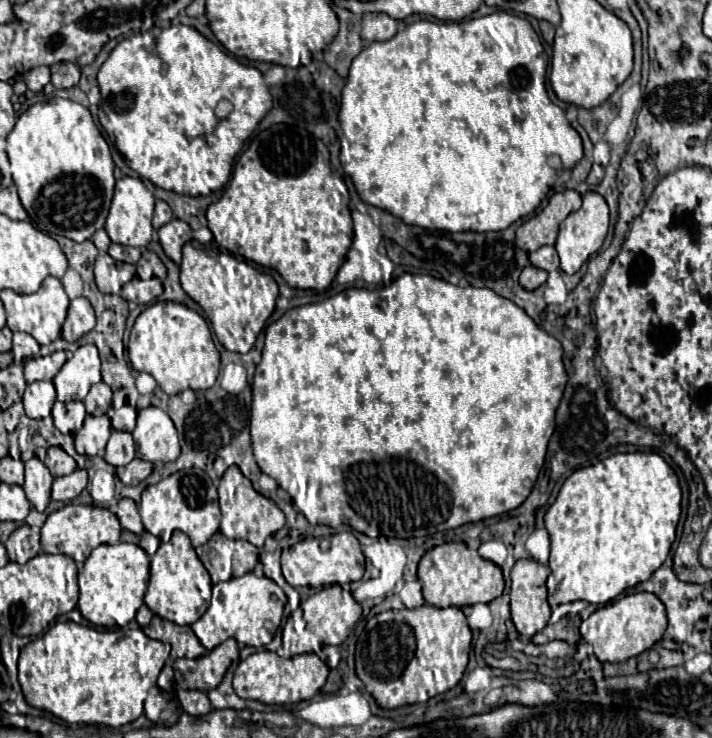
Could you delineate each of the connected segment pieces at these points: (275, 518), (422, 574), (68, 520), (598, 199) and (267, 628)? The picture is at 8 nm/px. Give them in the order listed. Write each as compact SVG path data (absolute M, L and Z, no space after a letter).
M231 465L219 483L219 503L221 503L221 533L229 539L245 539L253 543L255 547L263 547L265 539L273 533L277 533L285 525L283 511L275 505L273 499L267 499L265 495L257 493L251 485L251 481L239 471L239 467Z
M445 543L431 549L419 561L419 581L423 585L423 599L433 607L463 607L475 603L491 603L503 593L505 581L501 569L483 559L465 543Z
M71 503L47 517L45 525L41 527L41 549L45 553L63 553L73 557L77 563L83 563L95 547L103 543L109 545L119 543L119 535L121 535L121 523L109 509Z
M595 191L583 193L581 209L573 211L561 223L561 229L559 229L559 237L557 237L555 247L557 247L559 259L561 259L561 269L565 273L579 271L579 267L589 259L589 255L599 251L599 247L603 245L603 239L607 235L607 229L609 229L609 207L607 207L607 201Z
M247 573L243 577L233 577L229 581L213 585L213 597L211 597L209 609L191 627L199 637L199 641L203 643L203 647L209 651L221 645L223 641L227 641L229 637L235 637L243 645L261 649L267 643L271 643L281 623L285 603L287 603L287 597L275 581Z

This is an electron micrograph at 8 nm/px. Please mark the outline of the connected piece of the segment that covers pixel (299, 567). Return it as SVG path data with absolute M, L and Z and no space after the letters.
M343 531L343 533L331 535L329 541L331 541L331 547L327 551L319 549L317 537L307 537L307 539L299 541L297 545L282 551L281 570L289 585L293 585L293 587L303 587L303 585L327 587L327 585L333 585L333 583L343 585L343 583L359 581L363 577L365 557L363 557L363 551L361 551L357 537L349 531Z

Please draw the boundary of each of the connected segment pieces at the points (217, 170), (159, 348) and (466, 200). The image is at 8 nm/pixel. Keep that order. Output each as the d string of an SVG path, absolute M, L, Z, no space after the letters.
M171 25L167 29L159 29L153 27L147 33L137 33L129 39L123 39L107 57L107 61L103 63L103 67L99 69L97 75L99 81L99 89L101 89L101 103L99 103L99 123L105 129L105 133L109 135L109 139L113 141L115 149L125 157L125 163L137 171L143 179L149 179L153 185L165 189L165 191L175 191L181 195L191 195L191 197L199 197L199 195L209 195L217 189L221 189L229 177L231 177L231 169L235 163L235 155L241 151L245 139L257 129L259 121L267 115L267 111L271 109L271 93L269 87L263 79L263 75L255 69L255 67L247 67L239 61L235 61L235 57L227 55L221 47L217 47L215 43L211 43L209 39L205 39L197 29L187 27L187 25Z
M157 301L137 317L127 351L133 369L153 375L167 395L179 395L185 389L205 391L213 387L221 367L207 321L193 309L173 301Z
M495 11L487 17L465 19L465 21L417 21L399 31L393 39L371 43L365 47L351 63L347 83L343 87L338 114L339 126L336 128L340 140L340 161L343 171L353 179L353 185L359 197L379 209L389 211L391 215L403 219L409 225L425 229L443 229L443 231L501 231L515 223L519 217L531 215L543 197L553 187L559 171L547 165L551 155L557 155L563 163L563 169L573 169L583 157L581 137L569 125L561 107L553 105L545 89L547 73L547 55L543 51L539 35L533 31L527 19L511 15L505 11Z

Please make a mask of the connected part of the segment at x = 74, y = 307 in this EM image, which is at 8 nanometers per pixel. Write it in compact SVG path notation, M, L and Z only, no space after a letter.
M77 297L69 305L69 313L61 331L61 339L73 343L95 327L95 313L85 297Z

